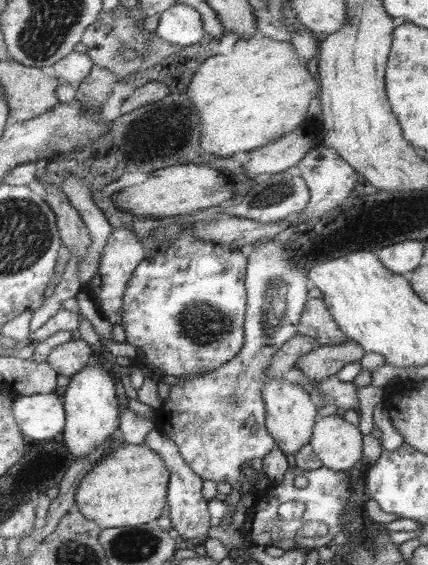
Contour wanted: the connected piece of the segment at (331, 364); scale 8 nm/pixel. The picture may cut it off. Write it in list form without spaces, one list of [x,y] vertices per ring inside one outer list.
[[[354,340],[345,341],[337,346],[315,347],[297,361],[297,369],[301,369],[311,383],[321,383],[336,375],[347,364],[361,362],[366,350]]]

